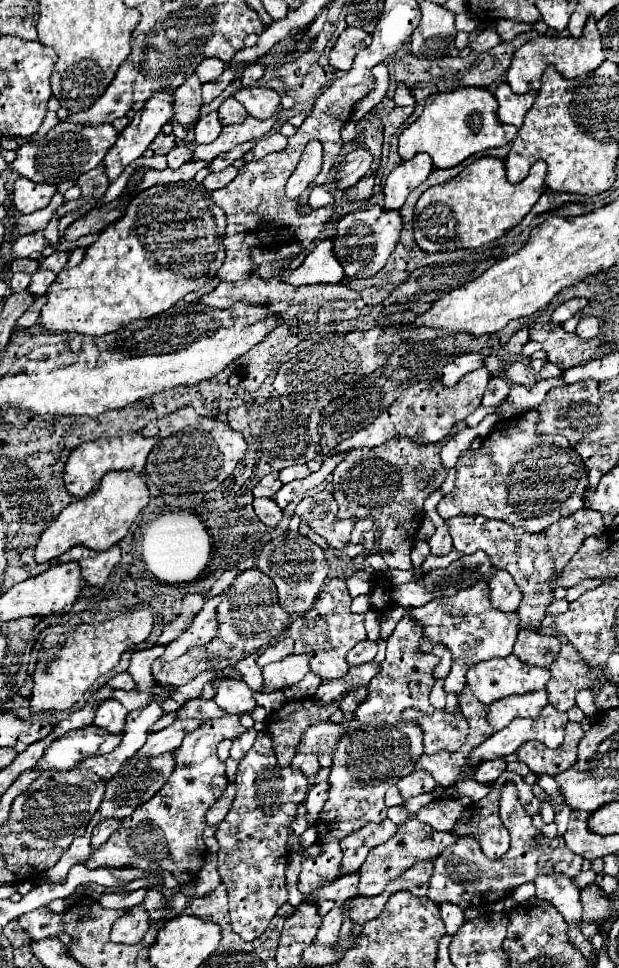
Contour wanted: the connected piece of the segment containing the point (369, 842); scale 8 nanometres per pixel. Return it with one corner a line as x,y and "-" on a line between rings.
386,818
378,824
368,822
358,832
342,838
340,848
342,848
344,856
342,856
342,864
340,864
340,876
356,872
362,866
362,862
366,860
368,852
374,846
378,846
378,844
386,842
388,838
392,838
394,832
396,832
396,824

